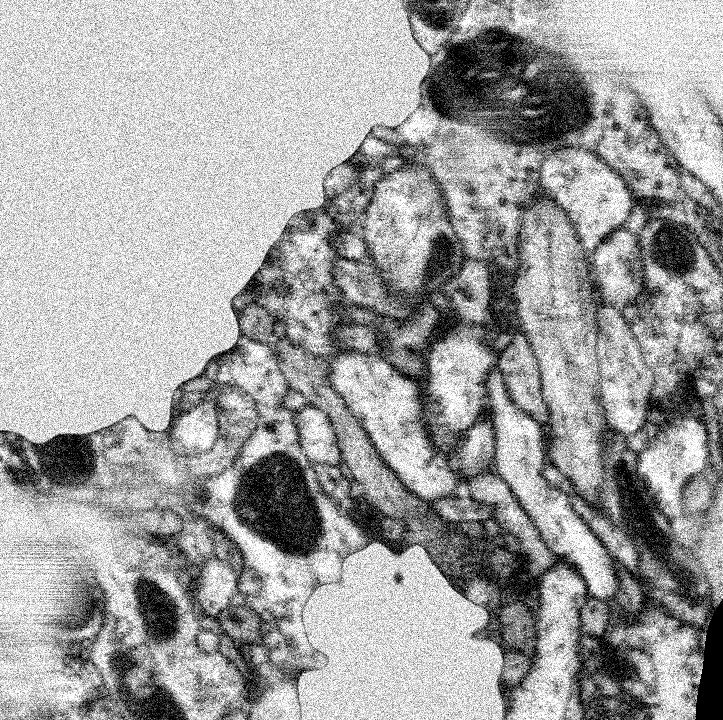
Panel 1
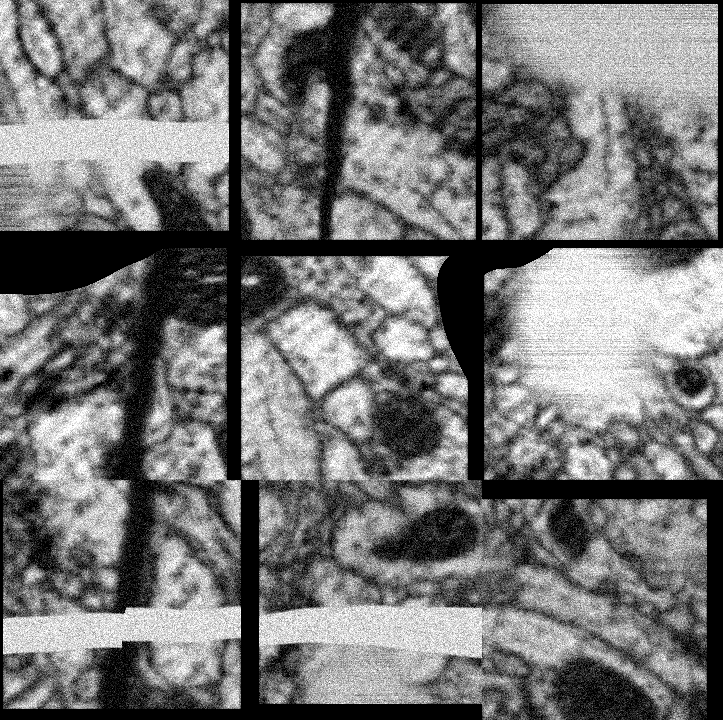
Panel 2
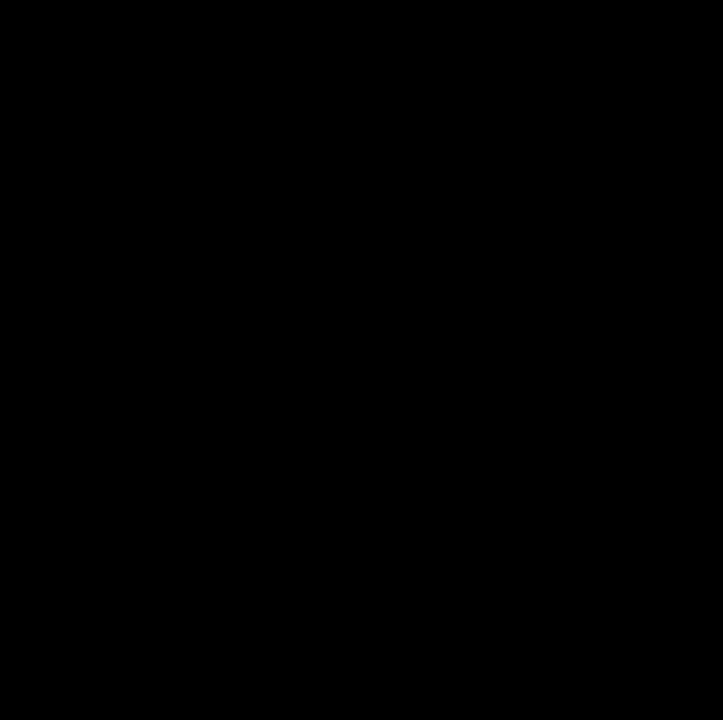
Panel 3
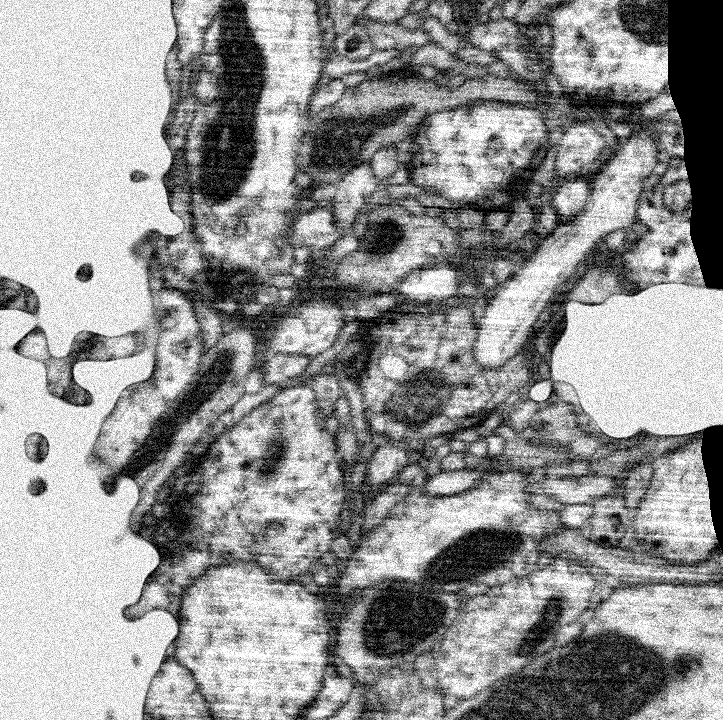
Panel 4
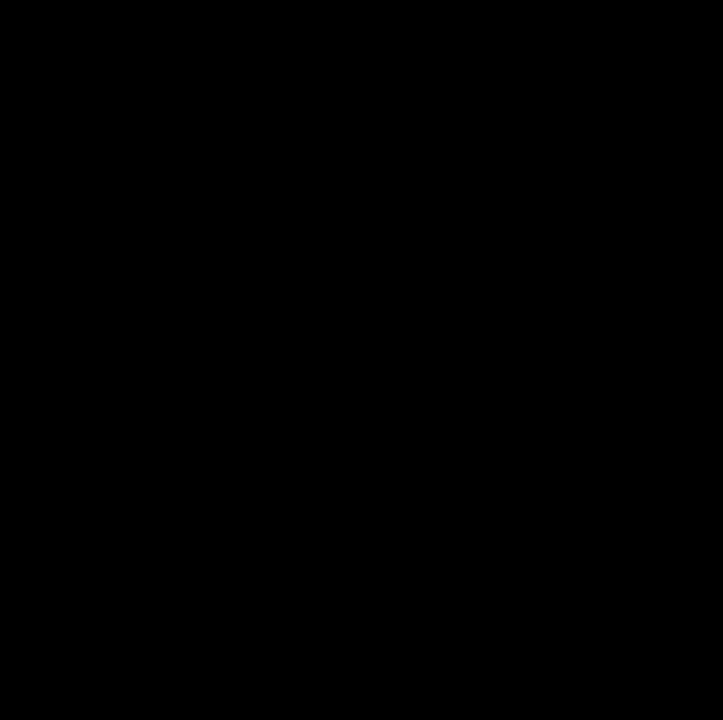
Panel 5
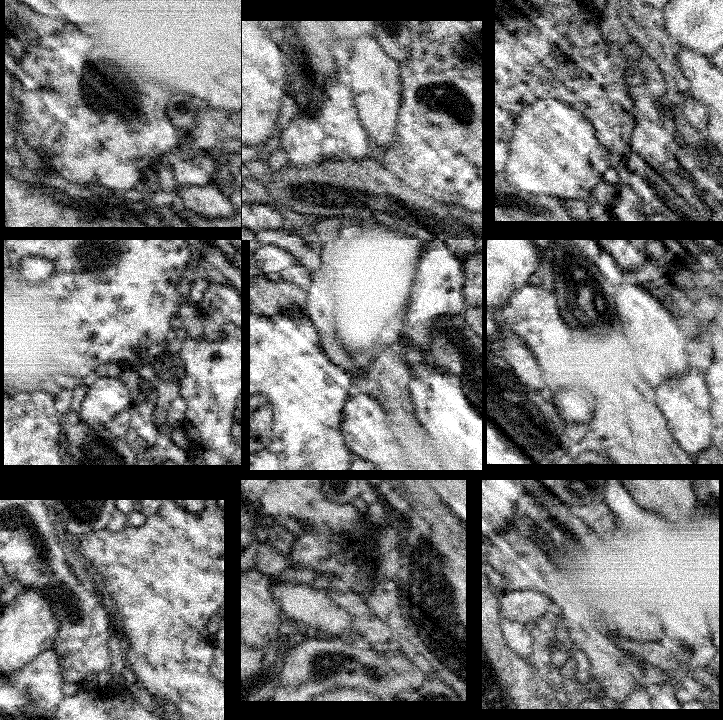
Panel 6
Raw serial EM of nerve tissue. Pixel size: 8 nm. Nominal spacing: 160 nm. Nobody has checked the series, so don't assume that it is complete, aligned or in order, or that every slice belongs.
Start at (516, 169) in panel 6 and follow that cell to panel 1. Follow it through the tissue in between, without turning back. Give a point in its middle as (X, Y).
(597, 200)

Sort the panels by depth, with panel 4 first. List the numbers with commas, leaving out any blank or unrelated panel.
4, 2, 1, 6

